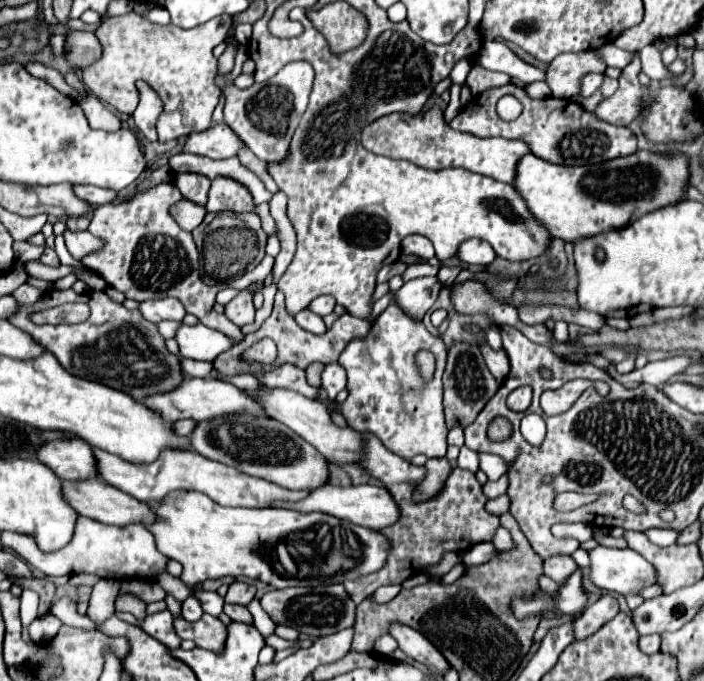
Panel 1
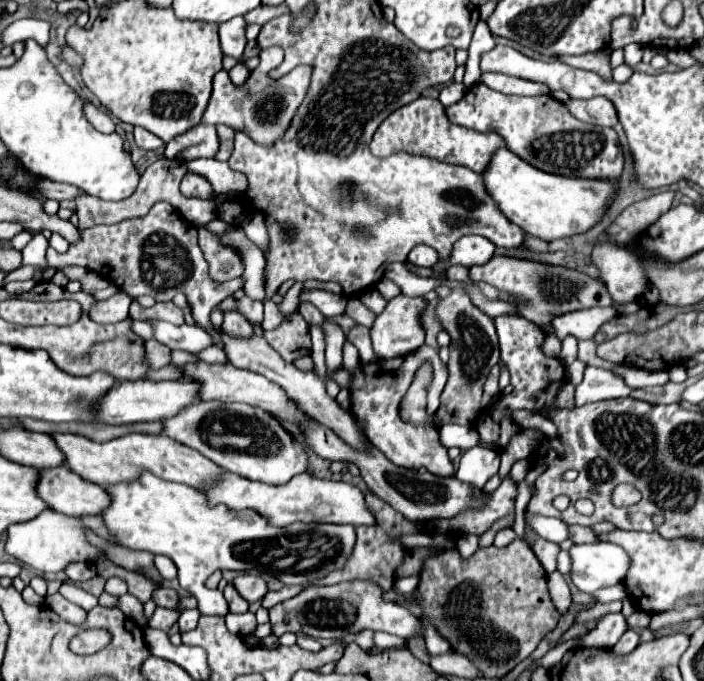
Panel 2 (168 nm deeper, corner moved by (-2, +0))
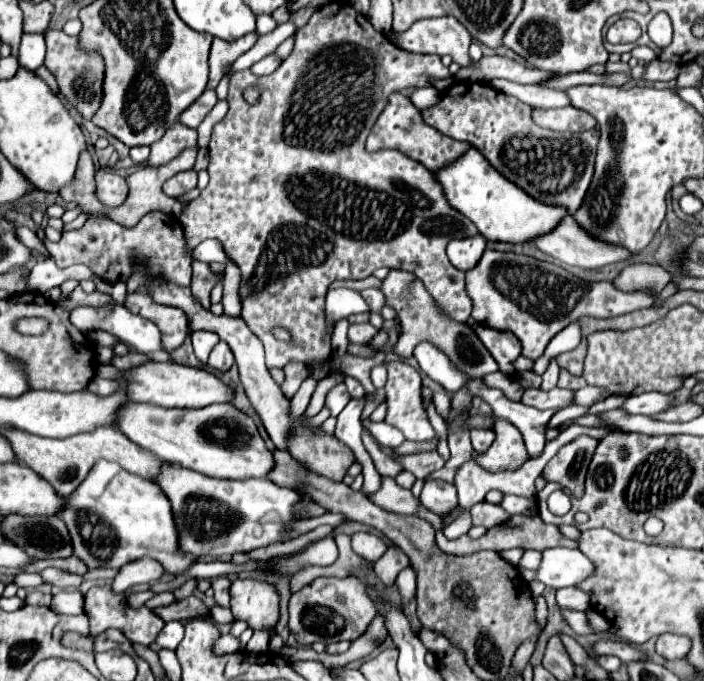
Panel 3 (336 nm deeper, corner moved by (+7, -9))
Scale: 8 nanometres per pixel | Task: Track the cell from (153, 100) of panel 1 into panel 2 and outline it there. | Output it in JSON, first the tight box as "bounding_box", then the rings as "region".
{"bounding_box":[135,127,165,151],"region":[[[135,127],[135,143],[143,151],[157,151],[157,149],[161,149],[165,145],[157,135],[145,131],[143,127]]]}

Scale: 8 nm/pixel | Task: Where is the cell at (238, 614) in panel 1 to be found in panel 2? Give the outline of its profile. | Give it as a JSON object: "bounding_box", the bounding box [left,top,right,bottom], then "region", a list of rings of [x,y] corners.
{"bounding_box":[225,583,249,613],"region":[[[229,583],[227,587],[225,587],[225,599],[227,599],[227,603],[229,603],[229,611],[231,613],[245,613],[247,611],[247,607],[249,607],[249,603],[235,591],[235,587]]]}

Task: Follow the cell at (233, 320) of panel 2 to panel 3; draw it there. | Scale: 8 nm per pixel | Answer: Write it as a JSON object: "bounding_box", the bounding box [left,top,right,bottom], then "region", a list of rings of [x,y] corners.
{"bounding_box":[208,340,234,372],"region":[[[220,340],[220,342],[214,346],[214,350],[210,352],[208,366],[214,368],[214,370],[222,370],[222,372],[224,372],[224,370],[228,370],[232,364],[234,364],[234,354],[232,354],[230,346]]]}

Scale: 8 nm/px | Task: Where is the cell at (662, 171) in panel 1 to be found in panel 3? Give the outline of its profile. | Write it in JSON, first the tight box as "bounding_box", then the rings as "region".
{"bounding_box":[436,148,568,244],"region":[[[476,148],[466,152],[466,156],[462,156],[452,166],[440,170],[436,180],[446,190],[450,206],[458,208],[458,212],[470,218],[486,240],[524,244],[552,232],[568,214],[566,208],[534,200],[528,192],[506,180]]]}

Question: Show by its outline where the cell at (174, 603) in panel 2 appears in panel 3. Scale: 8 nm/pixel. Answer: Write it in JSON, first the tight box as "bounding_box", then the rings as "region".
{"bounding_box":[154,596,208,622],"region":[[[190,596],[186,600],[176,600],[168,606],[154,608],[154,614],[158,614],[164,622],[170,622],[170,620],[188,620],[200,614],[208,614],[208,608],[196,596]]]}

